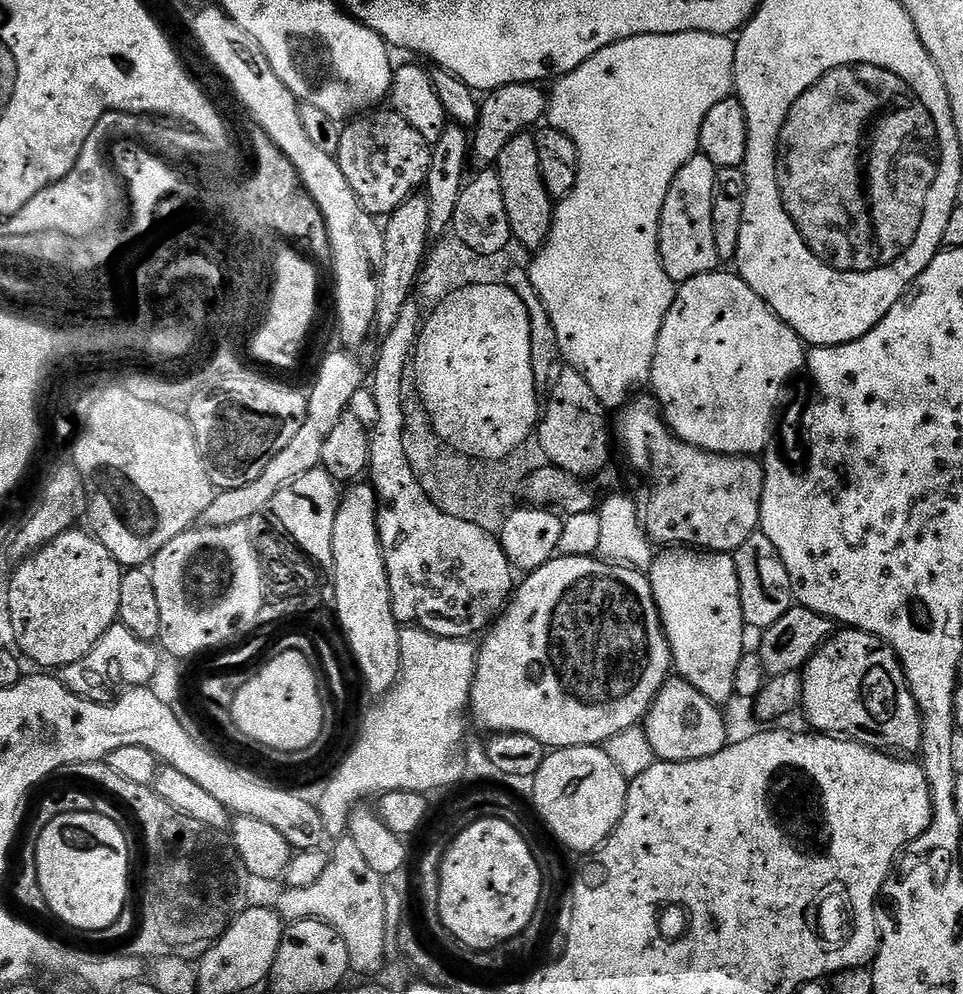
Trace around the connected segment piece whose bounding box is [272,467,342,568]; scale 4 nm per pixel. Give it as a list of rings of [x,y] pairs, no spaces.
[[[323,467],[302,474],[293,484],[287,484],[278,494],[274,494],[272,508],[276,508],[276,516],[280,516],[280,524],[288,528],[288,532],[296,535],[300,544],[330,568],[334,566],[334,526],[338,518],[338,510],[342,499],[341,493],[336,493],[337,481]]]

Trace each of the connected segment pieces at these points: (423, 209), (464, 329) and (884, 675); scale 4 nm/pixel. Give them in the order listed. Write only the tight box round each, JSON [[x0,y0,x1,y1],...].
[[375,194,430,334],[414,284,542,461],[802,627,924,753]]

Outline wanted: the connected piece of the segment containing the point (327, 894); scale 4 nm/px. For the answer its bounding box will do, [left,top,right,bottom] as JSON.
[274,836,386,975]

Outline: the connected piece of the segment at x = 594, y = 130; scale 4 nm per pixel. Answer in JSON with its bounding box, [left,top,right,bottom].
[527,32,736,410]

